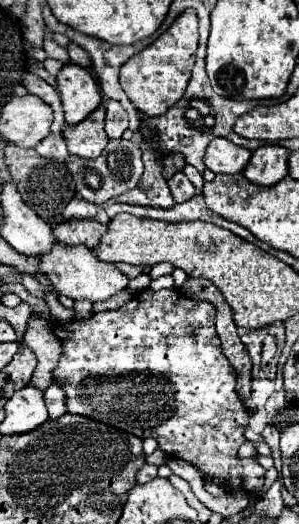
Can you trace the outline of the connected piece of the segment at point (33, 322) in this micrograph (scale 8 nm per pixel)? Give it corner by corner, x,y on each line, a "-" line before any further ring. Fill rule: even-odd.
33,313
23,335
23,345
27,345
39,359
31,383
43,387
45,391
53,381
53,369
57,367
57,361
61,357
61,341
57,341
57,337
53,335
51,321

